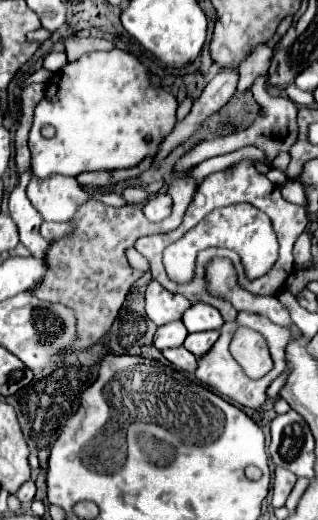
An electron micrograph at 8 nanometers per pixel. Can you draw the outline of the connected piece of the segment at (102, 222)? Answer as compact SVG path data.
M186 174L170 180L167 185L167 193L174 200L172 214L158 224L152 224L144 218L138 206L128 204L122 208L106 206L98 200L88 200L80 210L76 210L76 218L72 218L74 230L60 240L52 242L46 252L48 270L40 286L32 286L30 294L48 300L48 302L60 302L76 314L76 342L68 352L84 350L96 344L112 326L114 318L118 316L118 310L130 292L132 284L144 276L142 270L134 270L126 260L126 248L134 246L134 242L140 236L158 234L158 232L170 232L180 226L184 212L196 192L196 182L186 178Z

